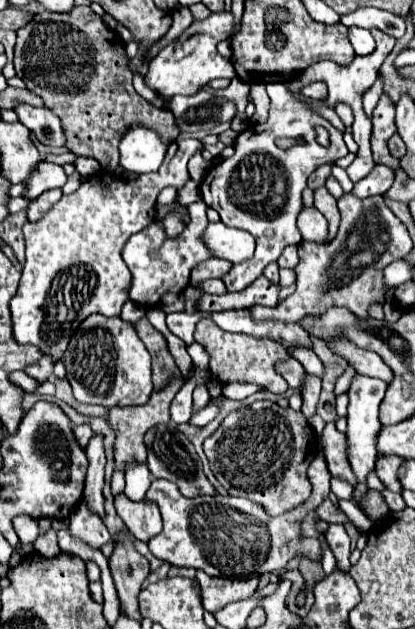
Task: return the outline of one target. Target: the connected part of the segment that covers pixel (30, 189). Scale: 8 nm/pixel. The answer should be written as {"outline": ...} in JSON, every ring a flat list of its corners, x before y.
{"outline":[[42,162,40,166,36,166,36,172,32,172,32,176,24,182,26,188,22,192,22,198,34,200,50,188,62,188,64,182,66,182,66,174,62,166,52,162]]}

